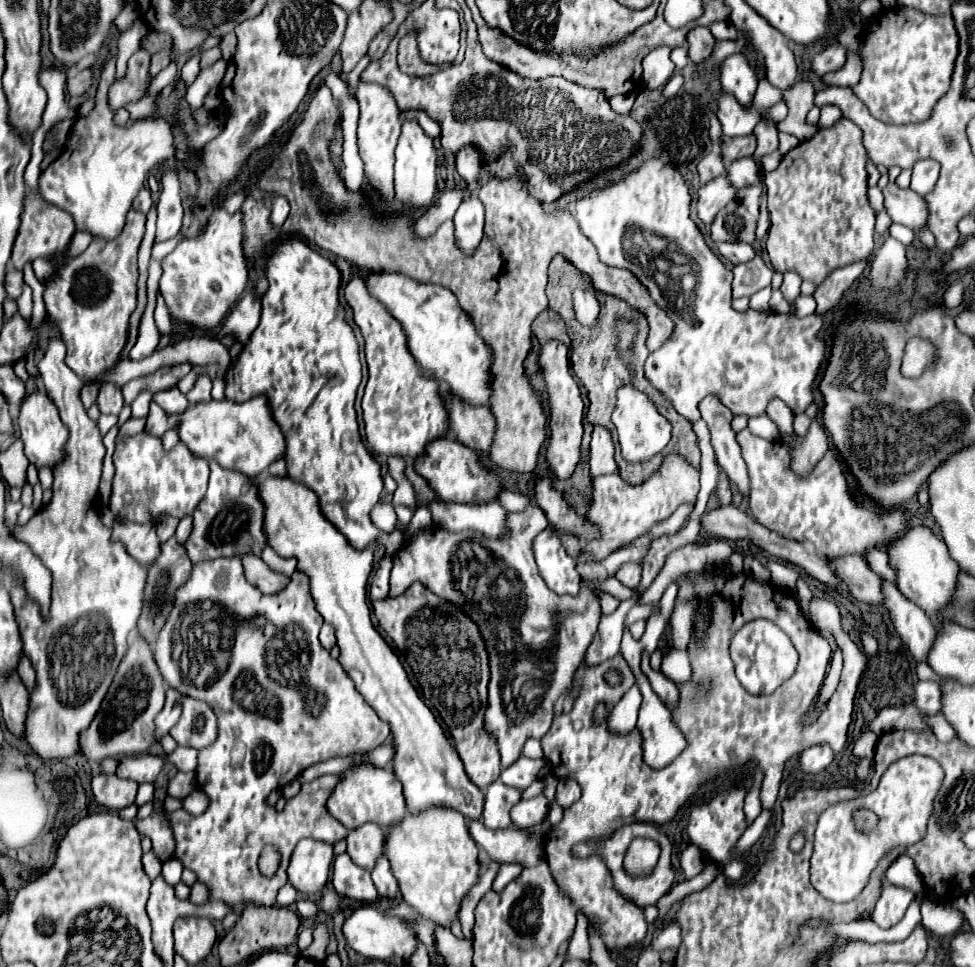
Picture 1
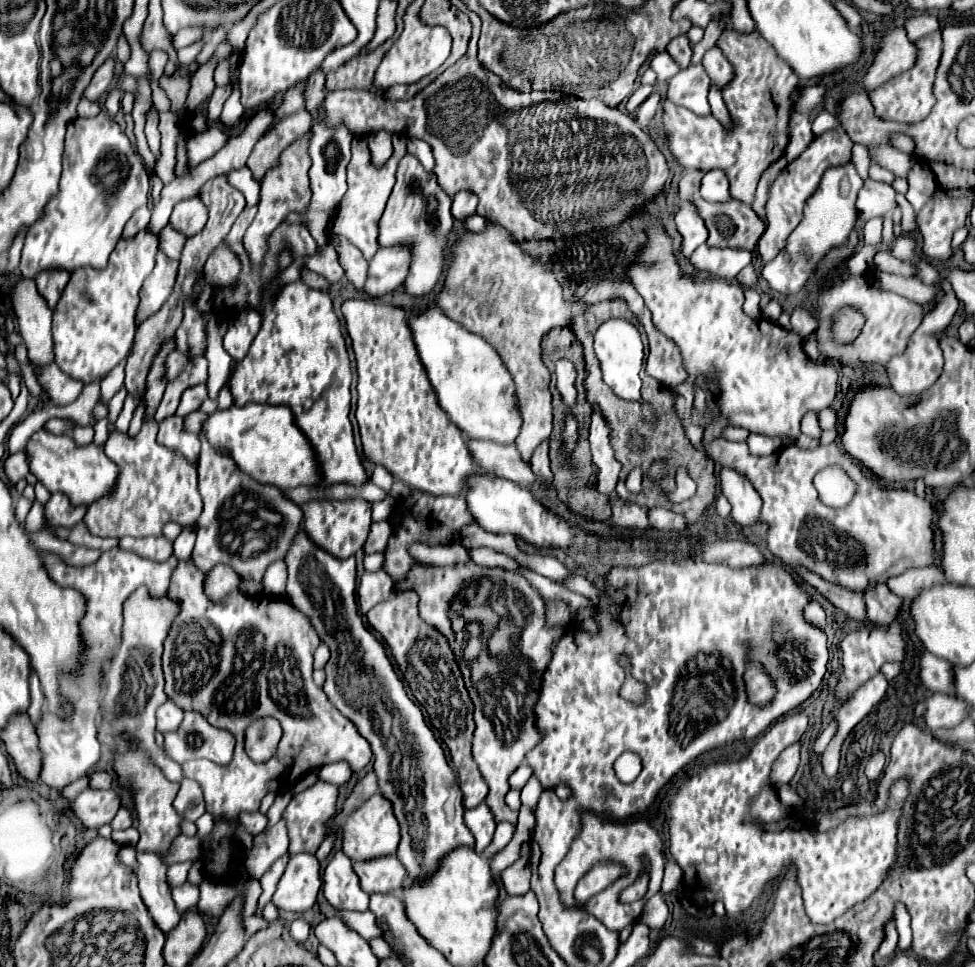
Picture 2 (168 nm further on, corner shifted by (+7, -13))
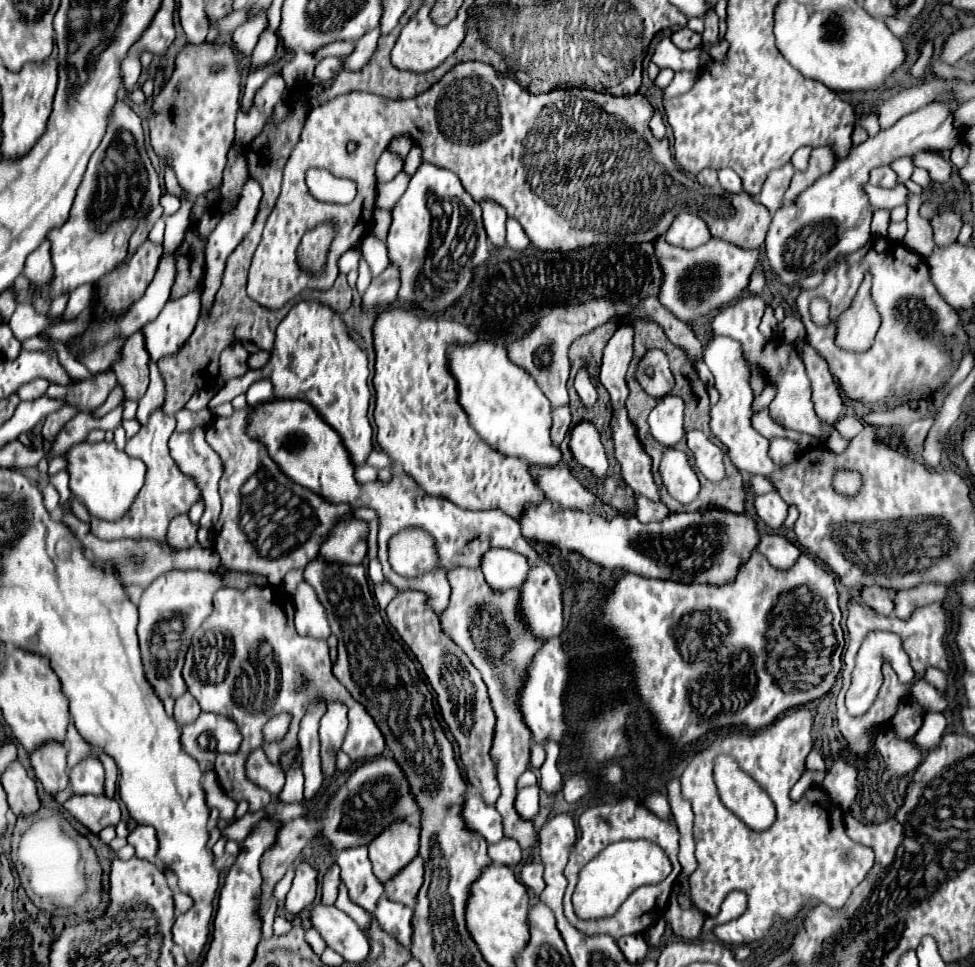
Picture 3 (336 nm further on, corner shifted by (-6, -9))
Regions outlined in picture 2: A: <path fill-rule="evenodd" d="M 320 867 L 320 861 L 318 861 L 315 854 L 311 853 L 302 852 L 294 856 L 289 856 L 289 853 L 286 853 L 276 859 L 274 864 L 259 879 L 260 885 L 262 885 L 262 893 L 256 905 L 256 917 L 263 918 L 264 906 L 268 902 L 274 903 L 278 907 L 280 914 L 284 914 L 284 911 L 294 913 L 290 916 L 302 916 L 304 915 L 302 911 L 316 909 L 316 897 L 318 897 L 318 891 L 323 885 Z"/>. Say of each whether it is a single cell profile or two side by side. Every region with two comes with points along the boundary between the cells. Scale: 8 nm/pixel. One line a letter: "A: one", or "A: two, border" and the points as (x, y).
A: two, border (289, 856), (283, 872), (277, 881), (276, 888), (270, 899), (271, 901)

